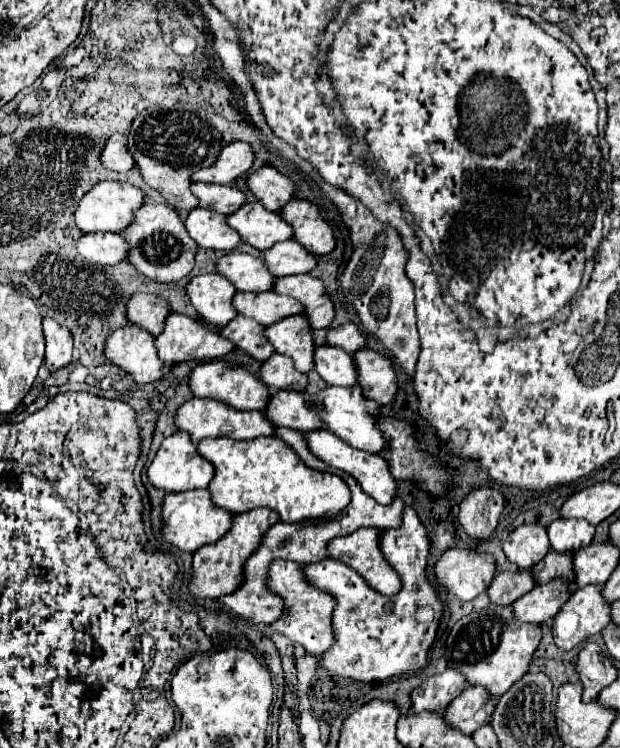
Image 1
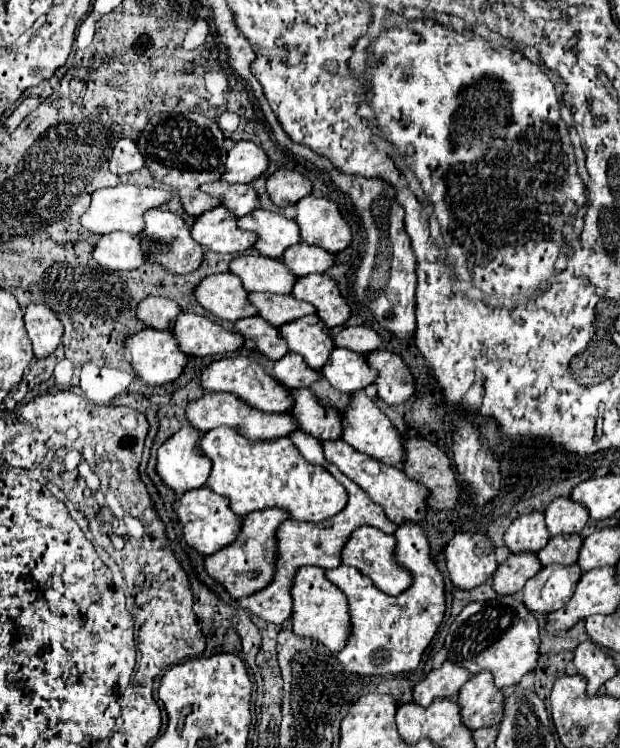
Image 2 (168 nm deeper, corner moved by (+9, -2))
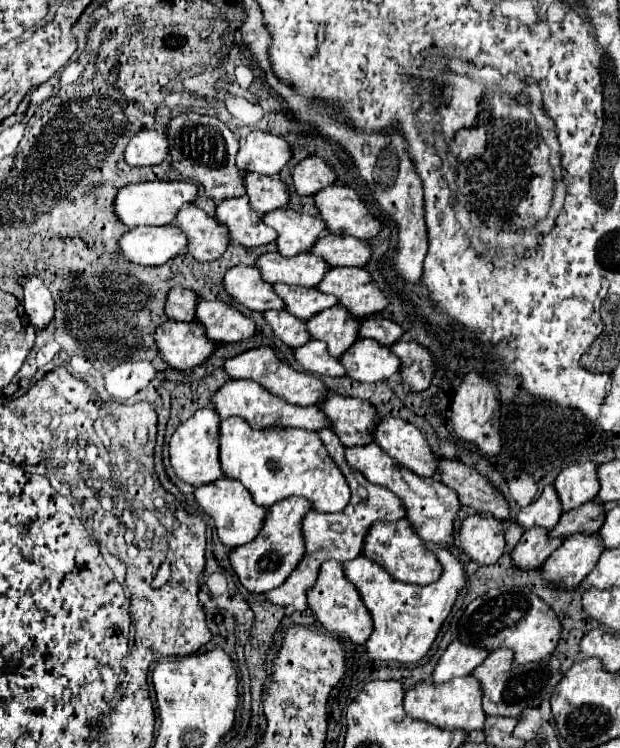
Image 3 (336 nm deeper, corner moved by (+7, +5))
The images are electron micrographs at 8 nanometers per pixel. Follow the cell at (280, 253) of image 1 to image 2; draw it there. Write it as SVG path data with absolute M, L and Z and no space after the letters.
M298 243L284 253L282 261L288 263L294 275L304 277L310 273L324 273L326 269L330 269L334 265L334 255L324 251L322 247Z

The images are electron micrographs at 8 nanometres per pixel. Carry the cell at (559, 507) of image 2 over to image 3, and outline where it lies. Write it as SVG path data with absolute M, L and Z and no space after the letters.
M584 462L584 464L574 464L564 468L556 482L554 488L558 492L562 512L580 508L588 500L594 500L598 496L598 478L596 478L596 464L594 462Z

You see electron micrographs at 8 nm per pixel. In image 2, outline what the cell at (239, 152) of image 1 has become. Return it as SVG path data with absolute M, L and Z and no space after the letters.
M238 141L226 161L224 181L228 183L252 183L268 169L268 155L264 149L252 141Z

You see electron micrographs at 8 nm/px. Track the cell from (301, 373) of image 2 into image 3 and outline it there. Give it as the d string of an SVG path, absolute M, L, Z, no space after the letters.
M310 340L294 350L294 358L304 372L316 376L344 376L344 368L338 358L326 356L326 344Z

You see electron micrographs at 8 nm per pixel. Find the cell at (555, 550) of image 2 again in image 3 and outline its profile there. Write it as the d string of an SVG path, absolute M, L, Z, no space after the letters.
M592 500L590 504L584 504L582 508L576 508L574 512L564 512L560 522L554 530L550 530L550 538L570 538L574 534L596 534L604 520L602 504Z

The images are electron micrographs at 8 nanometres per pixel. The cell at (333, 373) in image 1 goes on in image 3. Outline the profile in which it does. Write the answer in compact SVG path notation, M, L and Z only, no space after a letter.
M358 338L352 348L340 356L340 364L344 366L346 376L356 382L378 382L396 374L400 360L390 352L388 346Z

